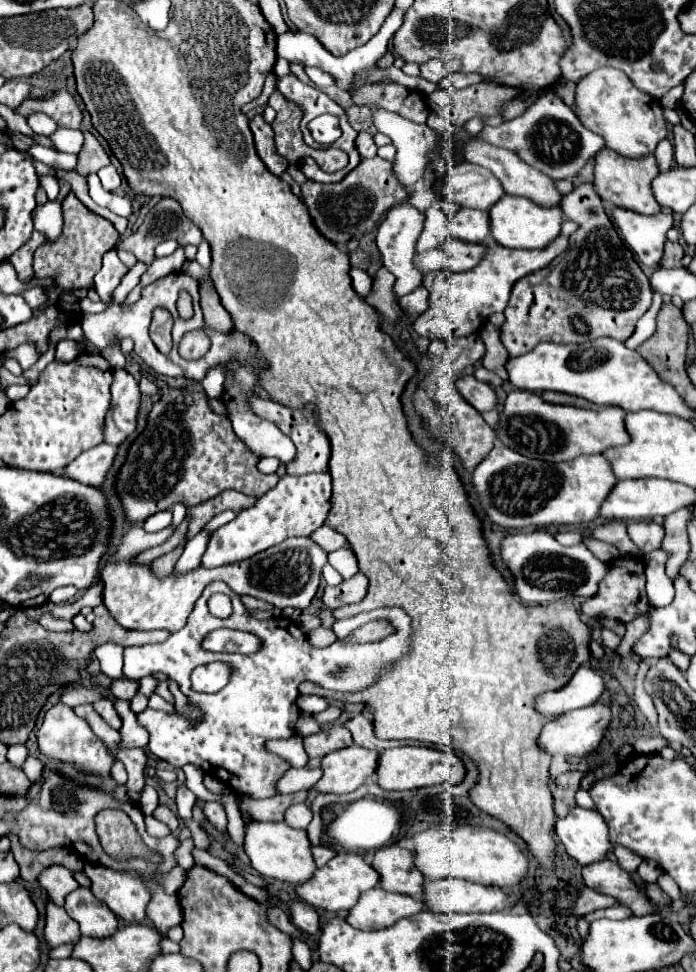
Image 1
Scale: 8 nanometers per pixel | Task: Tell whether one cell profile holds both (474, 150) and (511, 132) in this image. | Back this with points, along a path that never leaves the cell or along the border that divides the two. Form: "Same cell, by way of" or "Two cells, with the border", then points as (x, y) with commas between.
Two cells, with the border (475, 138), (487, 142), (489, 145), (497, 146), (499, 149), (510, 150), (510, 152), (517, 154), (517, 157), (520, 157), (522, 162), (546, 175)

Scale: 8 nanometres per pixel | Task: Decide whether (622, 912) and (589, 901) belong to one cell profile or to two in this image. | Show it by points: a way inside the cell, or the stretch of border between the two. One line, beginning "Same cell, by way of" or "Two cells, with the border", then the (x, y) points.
Two cells, with the border (584, 917), (585, 915), (592, 913), (596, 910), (617, 906), (619, 903)

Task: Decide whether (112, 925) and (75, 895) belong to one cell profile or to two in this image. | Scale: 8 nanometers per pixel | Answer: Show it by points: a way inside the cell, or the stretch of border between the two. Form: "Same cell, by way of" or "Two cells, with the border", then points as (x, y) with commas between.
Same cell, by way of (109, 919)

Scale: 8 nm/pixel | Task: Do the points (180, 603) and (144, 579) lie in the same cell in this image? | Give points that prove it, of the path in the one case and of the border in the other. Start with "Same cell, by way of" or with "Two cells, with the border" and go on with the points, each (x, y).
Same cell, by way of (159, 592)

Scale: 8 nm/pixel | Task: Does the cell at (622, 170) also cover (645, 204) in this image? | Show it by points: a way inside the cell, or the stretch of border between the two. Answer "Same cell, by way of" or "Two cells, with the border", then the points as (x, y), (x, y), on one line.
Same cell, by way of (630, 190)

